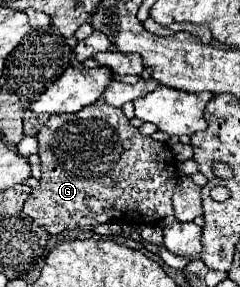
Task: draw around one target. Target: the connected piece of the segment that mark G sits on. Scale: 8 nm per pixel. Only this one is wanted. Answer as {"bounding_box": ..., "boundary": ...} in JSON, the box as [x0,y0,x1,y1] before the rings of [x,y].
{"bounding_box":[25,102,177,234],"boundary":[[[95,102],[75,114],[49,116],[39,130],[37,140],[43,174],[39,178],[39,186],[35,186],[25,200],[25,214],[31,216],[35,224],[43,224],[49,234],[61,234],[75,228],[93,228],[107,222],[157,224],[161,218],[173,214],[171,196],[177,186],[173,154],[165,144],[153,140],[151,136],[143,136],[121,108]]]}

